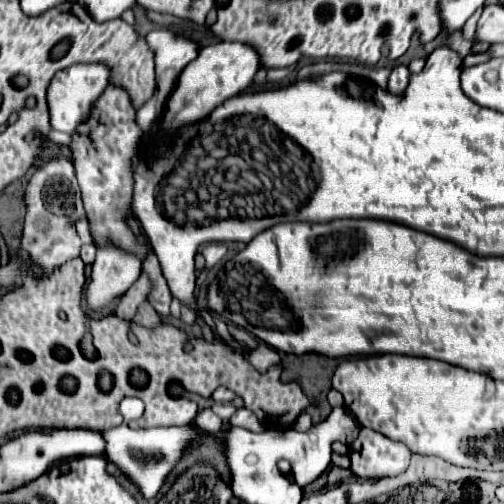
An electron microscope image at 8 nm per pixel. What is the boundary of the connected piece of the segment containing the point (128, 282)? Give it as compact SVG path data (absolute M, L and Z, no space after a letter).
M98 246L96 260L92 264L92 276L86 284L88 308L98 310L110 300L122 296L140 276L142 262L118 246Z

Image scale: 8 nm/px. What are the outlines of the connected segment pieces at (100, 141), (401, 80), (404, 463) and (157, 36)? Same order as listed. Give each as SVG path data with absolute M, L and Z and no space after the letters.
M108 86L94 104L90 118L82 122L72 134L72 164L76 168L78 184L82 190L84 208L92 222L94 244L112 242L126 250L136 252L144 260L148 248L136 240L132 230L124 222L124 216L130 210L132 182L134 182L130 172L132 168L130 158L134 156L142 140L142 132L134 122L134 114L136 112L130 106L128 94L122 88Z
M396 66L390 74L390 80L388 80L388 92L390 94L402 94L408 86L408 78L410 78L410 72L406 66Z
M362 428L348 448L350 470L360 478L384 478L404 472L410 464L410 450L402 442L394 442L376 430Z
M154 30L148 36L148 46L156 56L156 74L160 76L168 68L180 72L190 60L194 60L198 46L192 40L174 36L168 30Z

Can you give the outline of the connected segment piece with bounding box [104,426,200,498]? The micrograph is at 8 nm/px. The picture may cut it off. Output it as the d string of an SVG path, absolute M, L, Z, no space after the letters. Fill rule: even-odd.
M116 426L116 428L110 428L110 430L104 432L104 438L108 442L106 458L110 462L114 462L122 470L122 474L138 484L144 498L152 498L160 490L166 474L172 470L176 460L182 456L184 448L192 440L196 440L198 436L200 436L200 432L194 426L148 428L148 430L132 430L128 426ZM140 456L146 456L147 459L140 460Z

